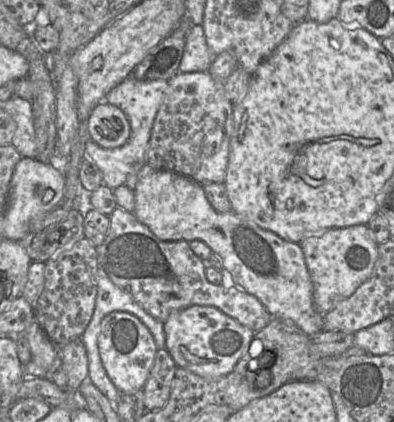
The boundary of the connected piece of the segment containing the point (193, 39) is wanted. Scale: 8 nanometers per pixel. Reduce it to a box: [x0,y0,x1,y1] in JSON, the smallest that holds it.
[179,25,211,73]

